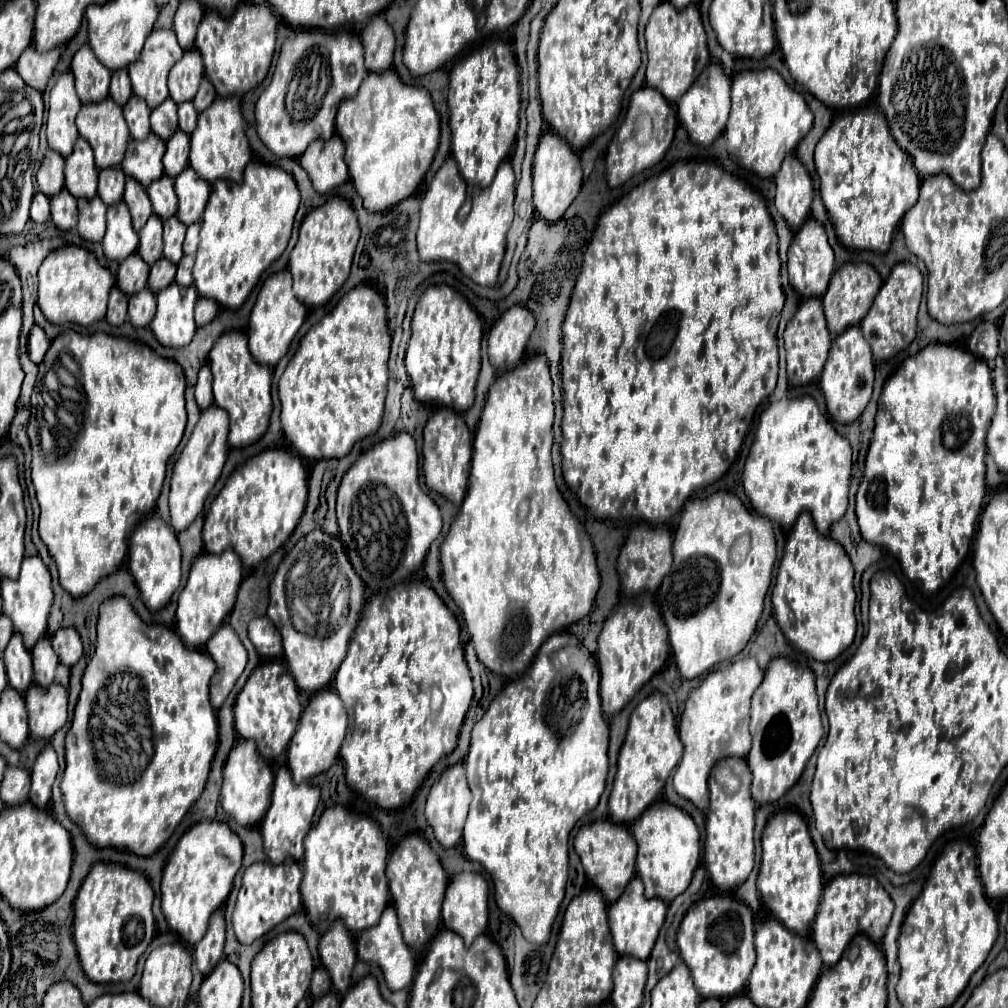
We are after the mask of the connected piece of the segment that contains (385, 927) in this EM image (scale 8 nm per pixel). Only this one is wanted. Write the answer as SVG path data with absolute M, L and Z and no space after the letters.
M391 905L383 911L381 921L375 927L365 929L363 933L357 935L357 957L359 957L359 961L379 965L383 975L385 975L385 983L391 991L399 991L399 989L405 989L407 985L411 985L413 975L415 975L415 967L417 967L415 955L411 955L411 949L405 945L405 941L399 933L397 915L395 915L395 909Z

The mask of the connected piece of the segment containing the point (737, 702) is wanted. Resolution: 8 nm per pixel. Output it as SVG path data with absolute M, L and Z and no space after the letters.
M755 657L723 663L711 671L685 701L685 711L679 719L679 737L685 745L685 753L679 767L675 769L673 783L675 791L701 811L709 807L707 779L713 765L725 757L747 757L751 749L749 707L755 689L763 681L763 675L765 673L757 665Z

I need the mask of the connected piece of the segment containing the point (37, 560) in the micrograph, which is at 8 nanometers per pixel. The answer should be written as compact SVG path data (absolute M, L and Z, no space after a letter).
M27 557L21 565L21 573L17 579L3 579L1 581L1 595L3 595L3 615L7 615L15 631L21 633L25 647L31 651L33 645L47 635L47 619L53 605L53 587L51 587L51 575L49 569L43 565L41 557Z

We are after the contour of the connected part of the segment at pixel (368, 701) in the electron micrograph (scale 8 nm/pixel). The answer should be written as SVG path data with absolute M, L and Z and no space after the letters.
M409 581L375 595L361 613L347 657L335 677L335 687L349 713L349 731L341 747L349 787L385 811L403 809L433 765L455 749L459 727L473 699L473 681L463 655L459 625L441 597L423 581Z

